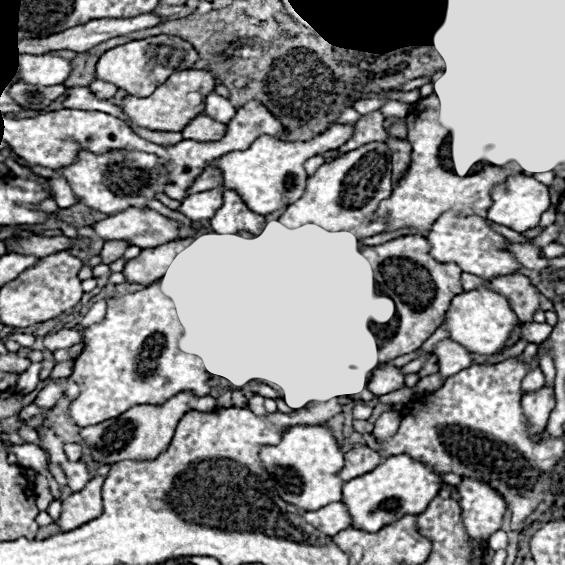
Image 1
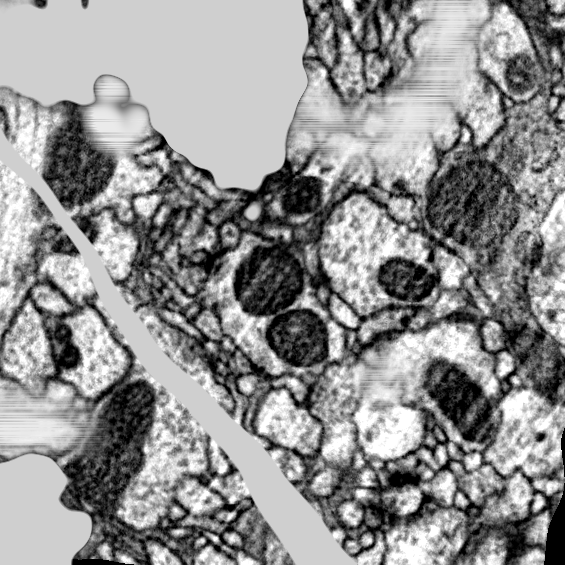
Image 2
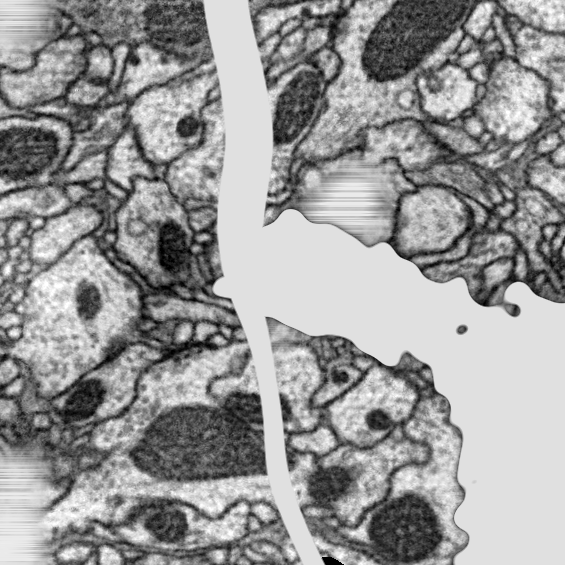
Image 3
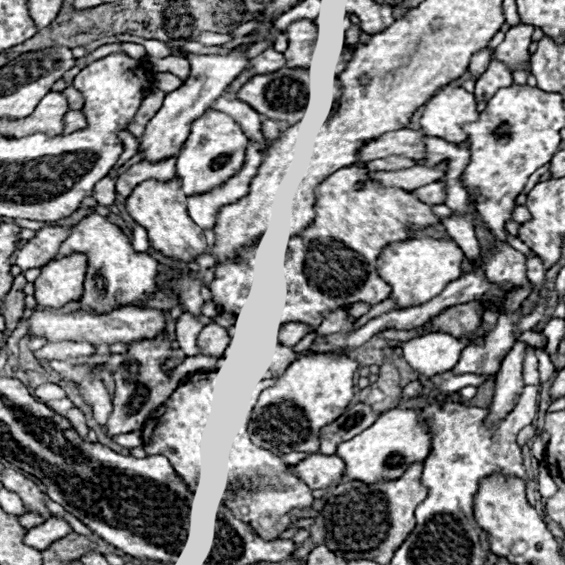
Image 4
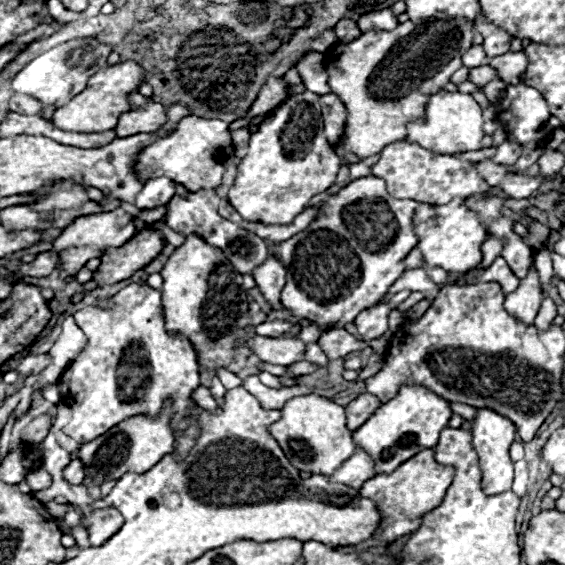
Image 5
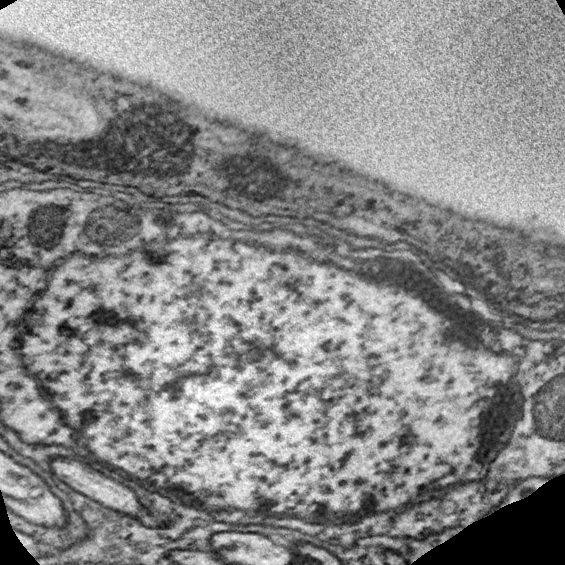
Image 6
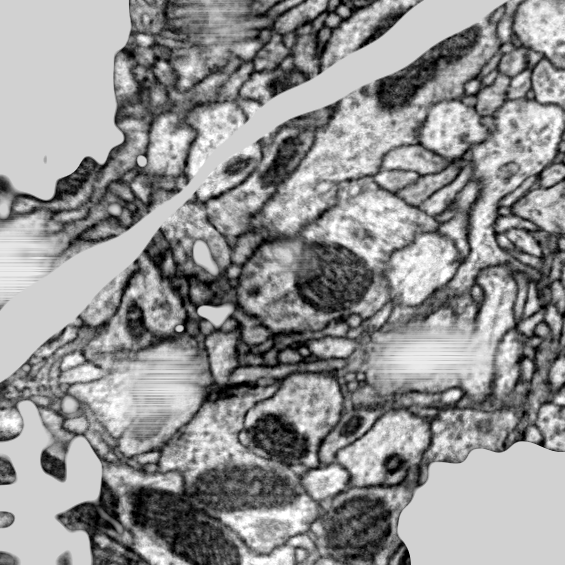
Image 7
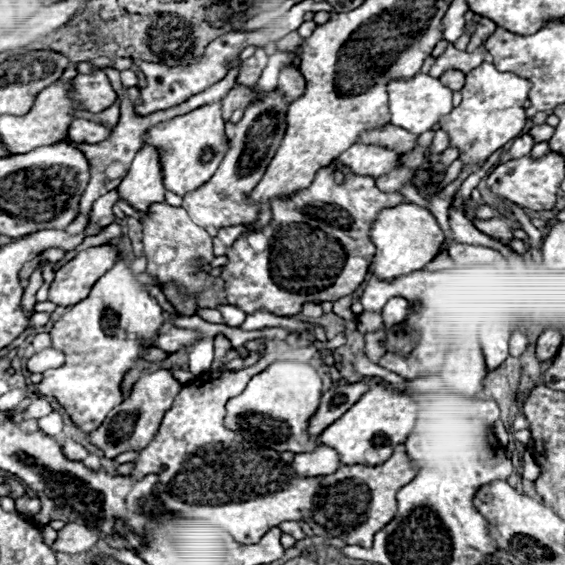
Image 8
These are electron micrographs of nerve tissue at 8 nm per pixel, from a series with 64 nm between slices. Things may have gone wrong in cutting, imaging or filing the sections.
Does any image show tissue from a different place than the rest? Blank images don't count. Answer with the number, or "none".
6

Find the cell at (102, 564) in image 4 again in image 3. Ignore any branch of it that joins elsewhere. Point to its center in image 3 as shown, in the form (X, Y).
(74, 554)

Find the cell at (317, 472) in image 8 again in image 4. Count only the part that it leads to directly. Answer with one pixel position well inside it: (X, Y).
(320, 472)

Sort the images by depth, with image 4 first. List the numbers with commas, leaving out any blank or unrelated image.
4, 7, 8, 3, 1, 5, 2

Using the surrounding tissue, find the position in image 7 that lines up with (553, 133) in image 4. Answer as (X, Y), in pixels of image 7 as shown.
(546, 144)

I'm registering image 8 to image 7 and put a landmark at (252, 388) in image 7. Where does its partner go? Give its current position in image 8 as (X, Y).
(228, 372)

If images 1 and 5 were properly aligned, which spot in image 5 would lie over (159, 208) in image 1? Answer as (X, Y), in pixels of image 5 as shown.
(105, 211)

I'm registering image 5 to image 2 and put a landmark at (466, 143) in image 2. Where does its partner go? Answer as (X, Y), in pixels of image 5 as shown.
(160, 92)

